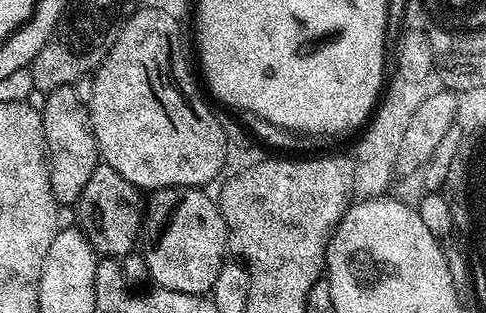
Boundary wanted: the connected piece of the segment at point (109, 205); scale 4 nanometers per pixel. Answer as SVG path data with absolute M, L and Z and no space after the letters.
M97 163L94 175L90 175L86 187L82 187L82 195L74 206L74 212L80 216L80 232L88 238L101 258L122 259L137 248L142 233L142 193L135 185L122 179L114 167Z

